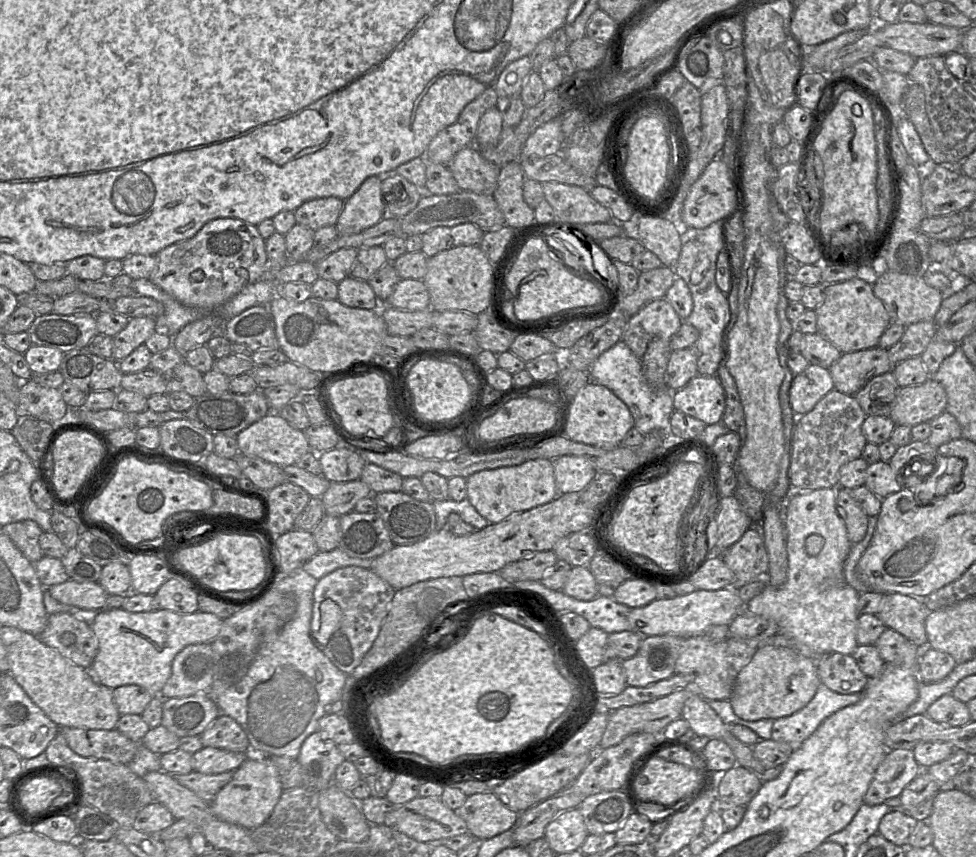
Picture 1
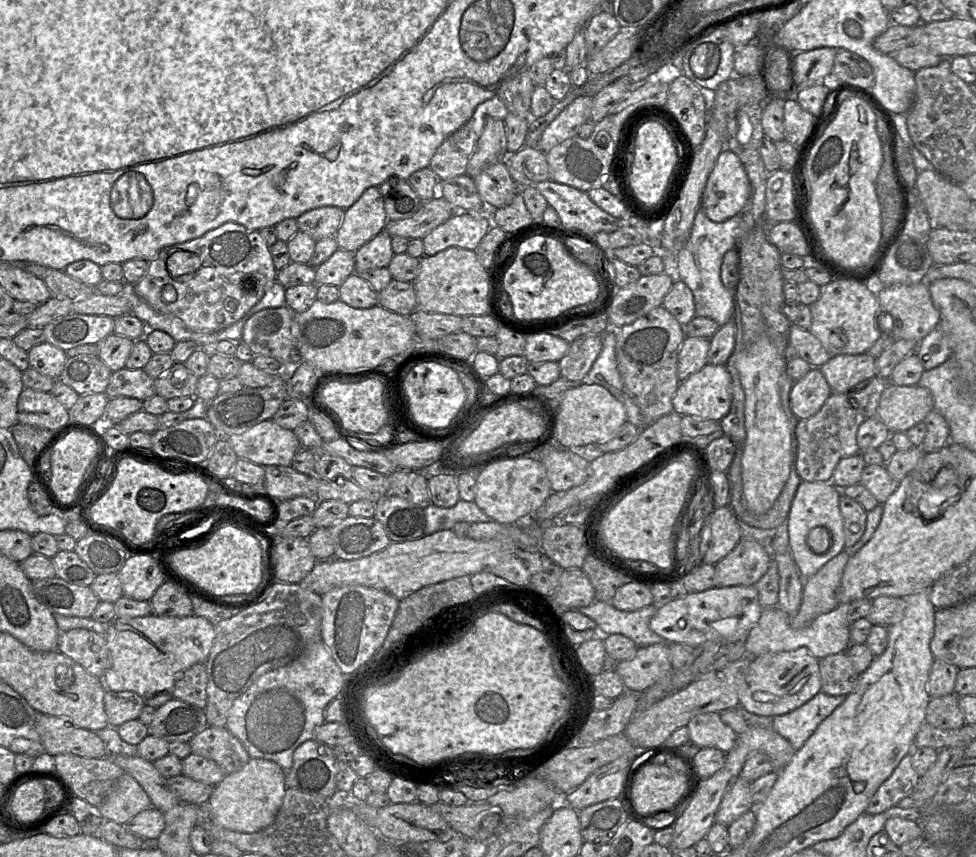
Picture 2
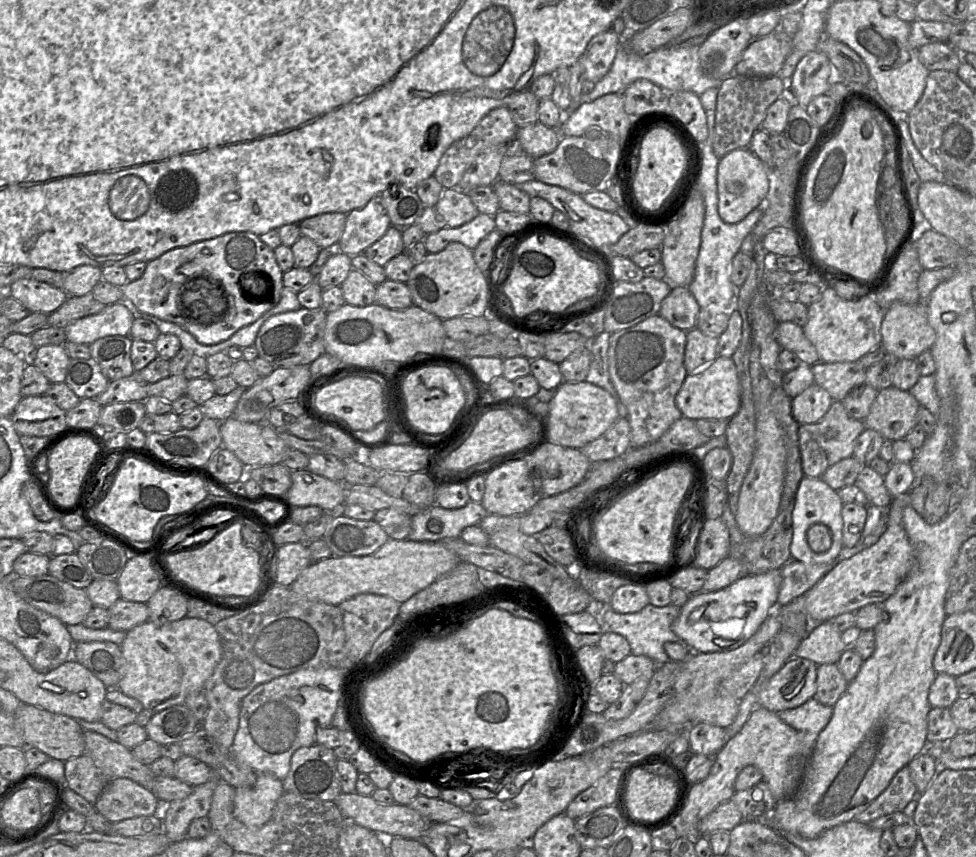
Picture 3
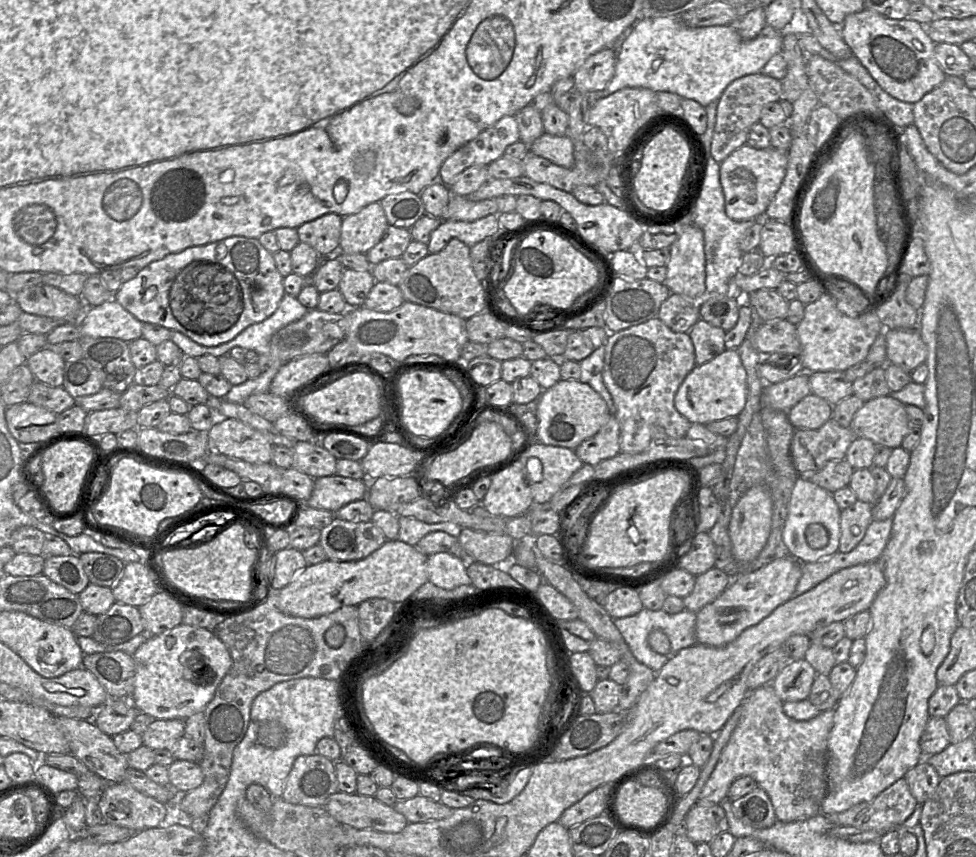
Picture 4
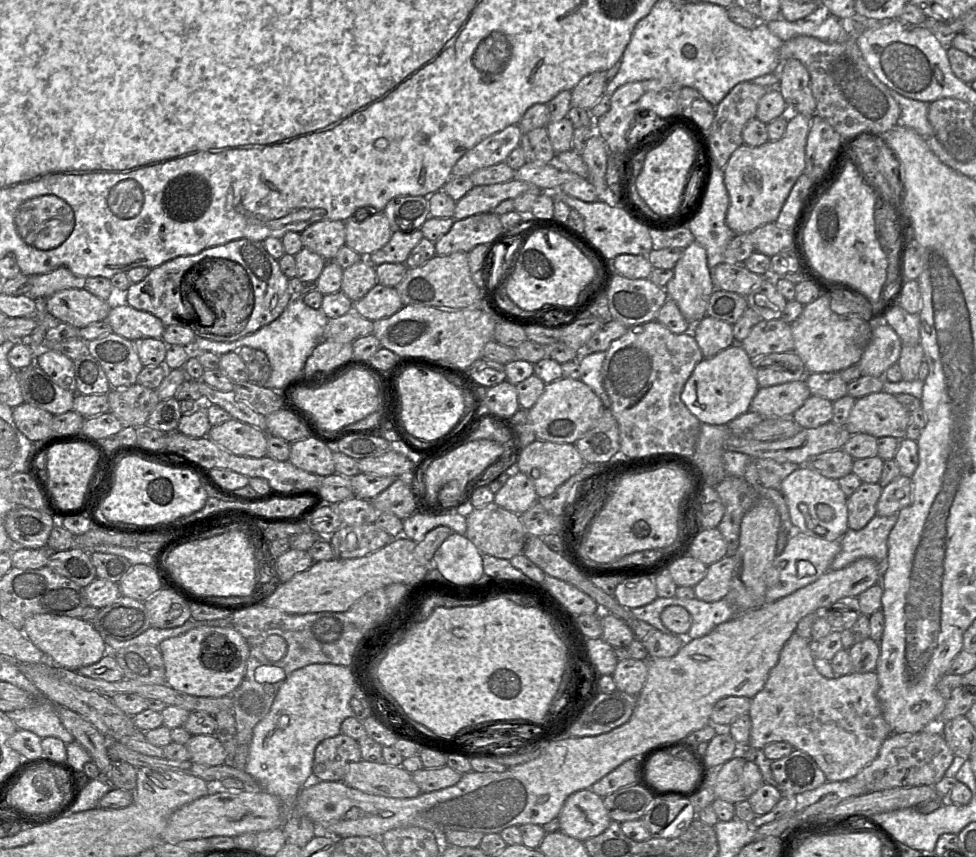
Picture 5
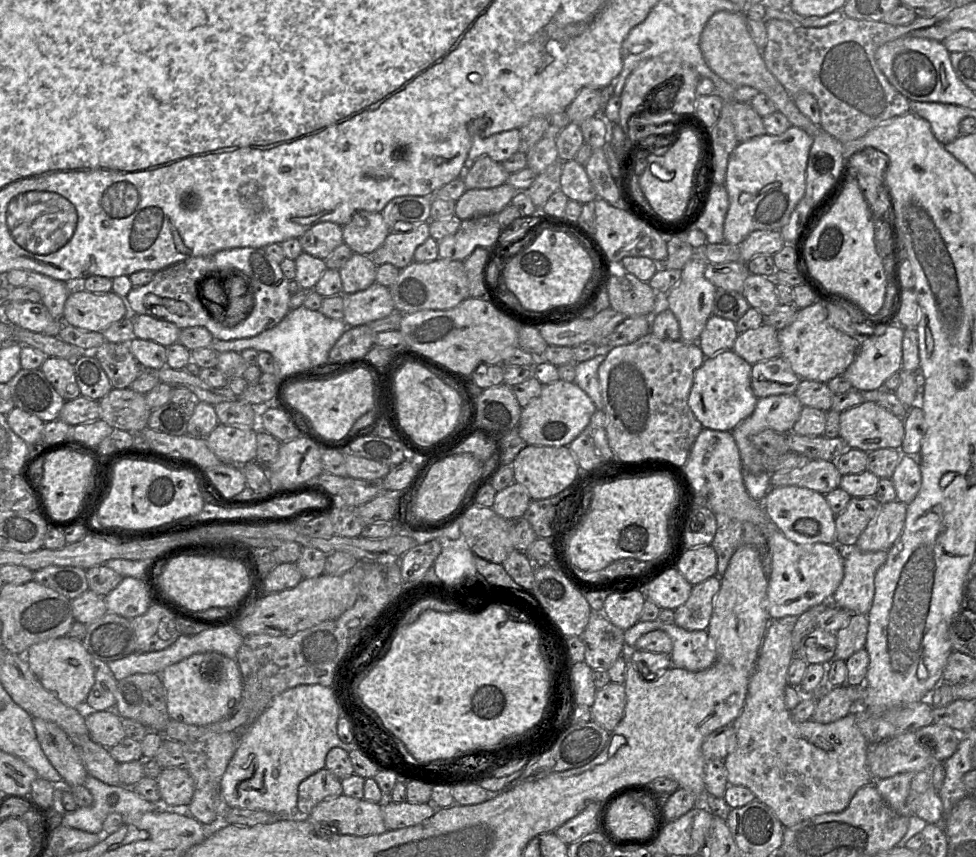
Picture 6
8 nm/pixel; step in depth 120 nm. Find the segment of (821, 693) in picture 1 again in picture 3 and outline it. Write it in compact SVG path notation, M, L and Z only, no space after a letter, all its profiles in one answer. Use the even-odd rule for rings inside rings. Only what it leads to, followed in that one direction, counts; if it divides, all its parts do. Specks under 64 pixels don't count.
M812 697L796 708L776 713L781 720L796 730L819 734L829 723L833 707L824 705Z

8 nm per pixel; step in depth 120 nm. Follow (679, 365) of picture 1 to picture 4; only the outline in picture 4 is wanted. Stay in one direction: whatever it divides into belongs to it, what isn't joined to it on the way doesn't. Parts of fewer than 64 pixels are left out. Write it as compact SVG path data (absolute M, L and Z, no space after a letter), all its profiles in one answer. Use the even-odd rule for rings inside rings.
M699 319L688 332L693 342L696 365L703 365L726 350L726 332Z

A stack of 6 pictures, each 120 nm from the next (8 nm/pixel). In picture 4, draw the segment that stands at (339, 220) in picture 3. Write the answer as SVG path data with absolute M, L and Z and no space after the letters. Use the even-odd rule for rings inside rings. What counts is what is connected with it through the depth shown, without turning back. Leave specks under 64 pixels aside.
M328 213L297 228L300 242L307 243L317 251L320 263L323 258L337 254L342 219L343 217L337 214Z

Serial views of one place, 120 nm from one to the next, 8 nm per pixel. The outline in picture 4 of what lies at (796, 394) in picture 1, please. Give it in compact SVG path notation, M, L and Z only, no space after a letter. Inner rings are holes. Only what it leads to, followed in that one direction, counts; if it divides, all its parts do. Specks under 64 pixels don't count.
M810 393L787 411L787 417L796 430L815 430L832 418L832 411L833 405Z

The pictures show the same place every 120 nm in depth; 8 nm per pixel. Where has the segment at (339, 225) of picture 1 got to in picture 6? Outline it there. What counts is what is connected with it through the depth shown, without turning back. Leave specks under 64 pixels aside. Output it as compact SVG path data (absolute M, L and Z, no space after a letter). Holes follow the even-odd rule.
M356 211L343 226L343 243L353 253L370 255L385 241L390 231L381 212Z

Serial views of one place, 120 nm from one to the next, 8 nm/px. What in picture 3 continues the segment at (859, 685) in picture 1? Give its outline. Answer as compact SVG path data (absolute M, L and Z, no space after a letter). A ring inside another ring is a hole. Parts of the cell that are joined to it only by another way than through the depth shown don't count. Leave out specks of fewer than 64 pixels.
M836 663L818 665L816 692L813 697L820 703L833 707L848 685L849 682Z

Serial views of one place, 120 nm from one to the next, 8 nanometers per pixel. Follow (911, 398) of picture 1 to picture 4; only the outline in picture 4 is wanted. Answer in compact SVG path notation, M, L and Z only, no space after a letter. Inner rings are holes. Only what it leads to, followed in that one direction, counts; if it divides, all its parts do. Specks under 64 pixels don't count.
M890 394L872 398L866 401L855 413L849 428L854 432L856 437L870 439L875 444L881 444L891 449L900 447L911 425L905 406Z

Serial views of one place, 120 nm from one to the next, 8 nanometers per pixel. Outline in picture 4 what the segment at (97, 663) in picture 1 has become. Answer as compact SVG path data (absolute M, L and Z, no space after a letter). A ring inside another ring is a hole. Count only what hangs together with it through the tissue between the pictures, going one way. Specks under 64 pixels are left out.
M179 624L159 635L148 636L133 654L134 690L131 704L153 719L186 719L204 712L216 689L232 666L228 648L205 628Z

